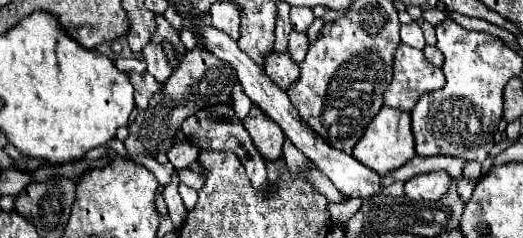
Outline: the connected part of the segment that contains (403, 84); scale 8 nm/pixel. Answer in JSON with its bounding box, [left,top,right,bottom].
[383,45,443,111]

